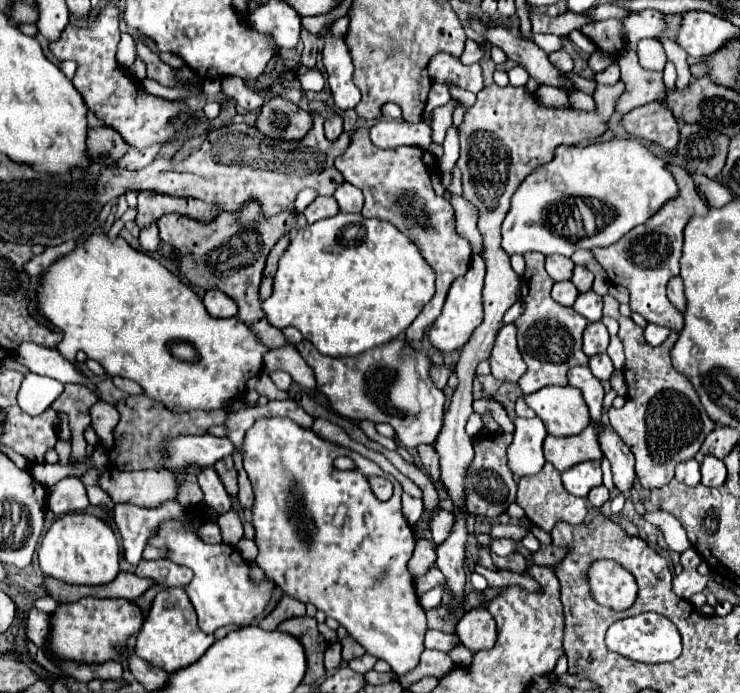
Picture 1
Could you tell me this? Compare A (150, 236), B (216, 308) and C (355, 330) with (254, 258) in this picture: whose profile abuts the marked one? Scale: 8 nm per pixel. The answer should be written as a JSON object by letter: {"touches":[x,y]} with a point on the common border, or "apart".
{"A":{"touches":[158,231]},"B":{"touches":[232,299]},"C":{"touches":[268,318]}}

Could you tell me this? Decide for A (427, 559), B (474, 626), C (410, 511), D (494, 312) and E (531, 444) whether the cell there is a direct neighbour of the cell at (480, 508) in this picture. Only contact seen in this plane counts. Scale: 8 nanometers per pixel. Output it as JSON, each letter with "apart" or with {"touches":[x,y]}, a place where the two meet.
{"A":"apart","B":"apart","C":"apart","D":{"touches":[470,461]},"E":{"touches":[506,456]}}

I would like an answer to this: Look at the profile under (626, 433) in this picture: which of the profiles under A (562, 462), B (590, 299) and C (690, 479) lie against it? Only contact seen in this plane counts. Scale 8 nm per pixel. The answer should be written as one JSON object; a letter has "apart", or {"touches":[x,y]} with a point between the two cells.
{"A":"apart","B":{"touches":[602,306]},"C":{"touches":[680,462]}}

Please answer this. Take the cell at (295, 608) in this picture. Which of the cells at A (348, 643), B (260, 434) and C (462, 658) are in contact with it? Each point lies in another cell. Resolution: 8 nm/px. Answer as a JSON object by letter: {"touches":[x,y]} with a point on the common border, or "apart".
{"A":"apart","B":{"touches":[295,598]},"C":"apart"}

